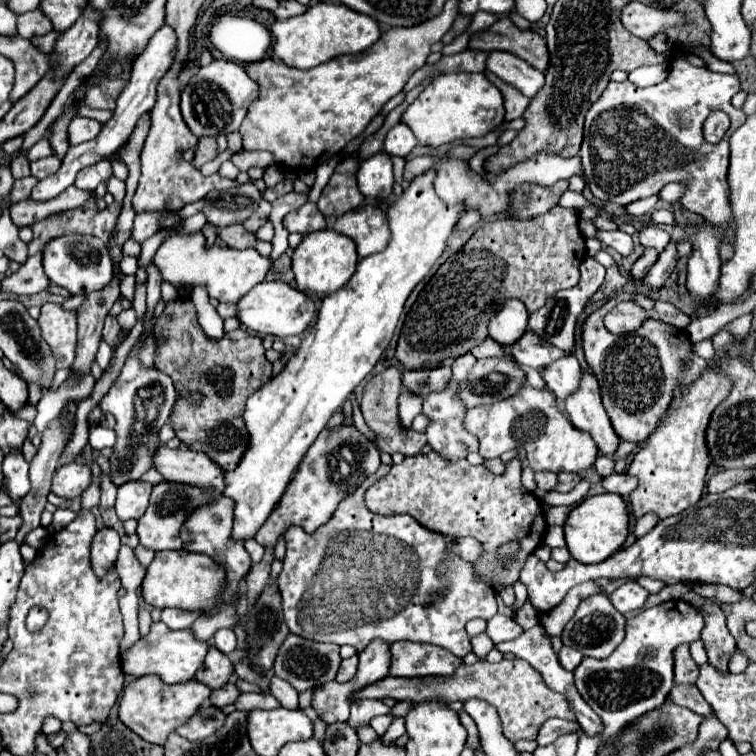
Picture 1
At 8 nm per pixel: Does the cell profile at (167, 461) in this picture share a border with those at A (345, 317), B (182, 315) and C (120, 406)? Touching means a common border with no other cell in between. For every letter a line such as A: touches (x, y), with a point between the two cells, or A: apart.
A: touches (225, 482)
B: touches (210, 457)
C: touches (155, 454)

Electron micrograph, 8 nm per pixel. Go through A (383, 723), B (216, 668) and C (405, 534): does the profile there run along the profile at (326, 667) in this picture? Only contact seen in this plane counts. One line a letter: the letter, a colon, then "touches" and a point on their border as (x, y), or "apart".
A: apart
B: apart
C: touches (314, 640)

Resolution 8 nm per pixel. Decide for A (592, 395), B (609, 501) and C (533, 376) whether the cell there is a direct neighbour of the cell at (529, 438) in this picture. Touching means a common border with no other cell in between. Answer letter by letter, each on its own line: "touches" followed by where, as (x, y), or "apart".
A: touches (581, 429)
B: apart
C: touches (535, 387)

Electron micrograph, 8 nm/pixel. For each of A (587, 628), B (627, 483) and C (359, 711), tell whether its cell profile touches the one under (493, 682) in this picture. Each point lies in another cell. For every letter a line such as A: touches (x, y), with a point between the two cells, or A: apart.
A: apart
B: apart
C: touches (367, 697)

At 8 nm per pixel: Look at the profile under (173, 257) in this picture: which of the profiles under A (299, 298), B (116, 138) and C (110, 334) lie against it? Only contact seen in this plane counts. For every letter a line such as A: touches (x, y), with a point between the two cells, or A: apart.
A: touches (251, 290)
B: apart
C: apart

